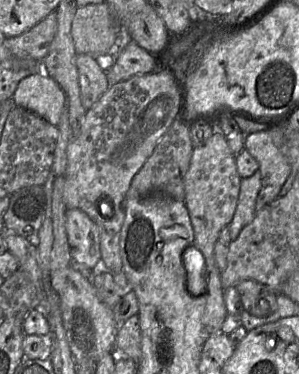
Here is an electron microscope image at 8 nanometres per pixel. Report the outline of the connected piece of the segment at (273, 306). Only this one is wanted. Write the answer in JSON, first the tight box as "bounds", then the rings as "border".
{"bounds":[236,280,277,317],"border":[[[244,280],[236,285],[244,309],[251,315],[266,317],[277,309],[277,292],[255,280]]]}

